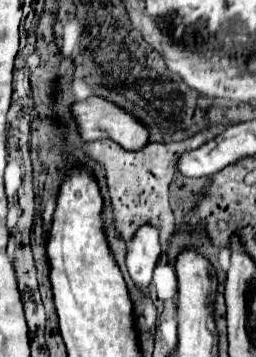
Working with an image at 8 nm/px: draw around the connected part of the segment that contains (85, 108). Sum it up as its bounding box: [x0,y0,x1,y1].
[72,97,150,151]

